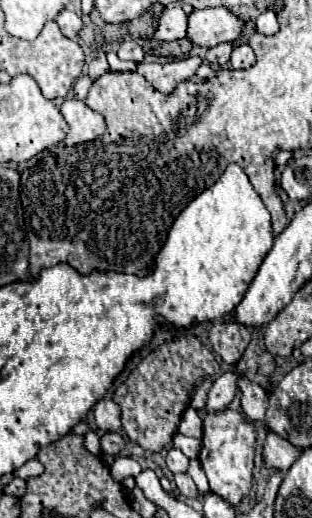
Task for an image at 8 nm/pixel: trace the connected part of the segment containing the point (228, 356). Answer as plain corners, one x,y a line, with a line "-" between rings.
215,322
209,330
209,340
213,350
223,358
227,364
237,364
243,356
247,344
251,342
251,332
243,324
235,322

